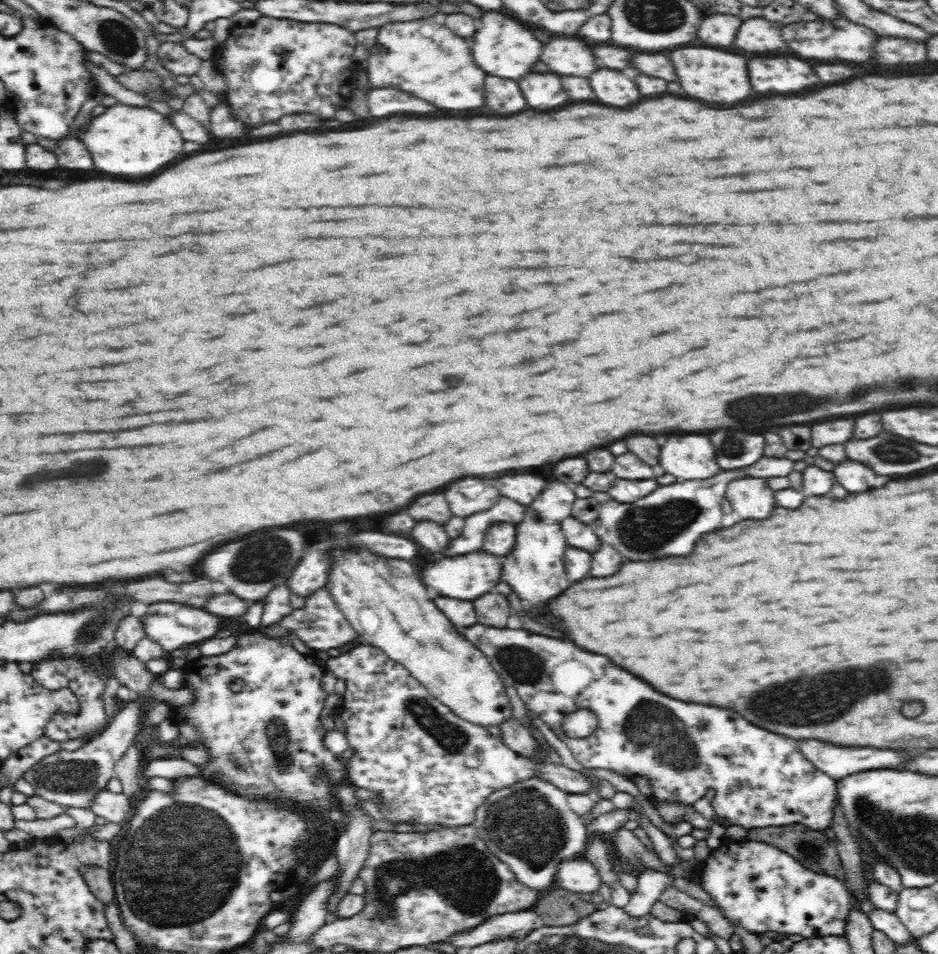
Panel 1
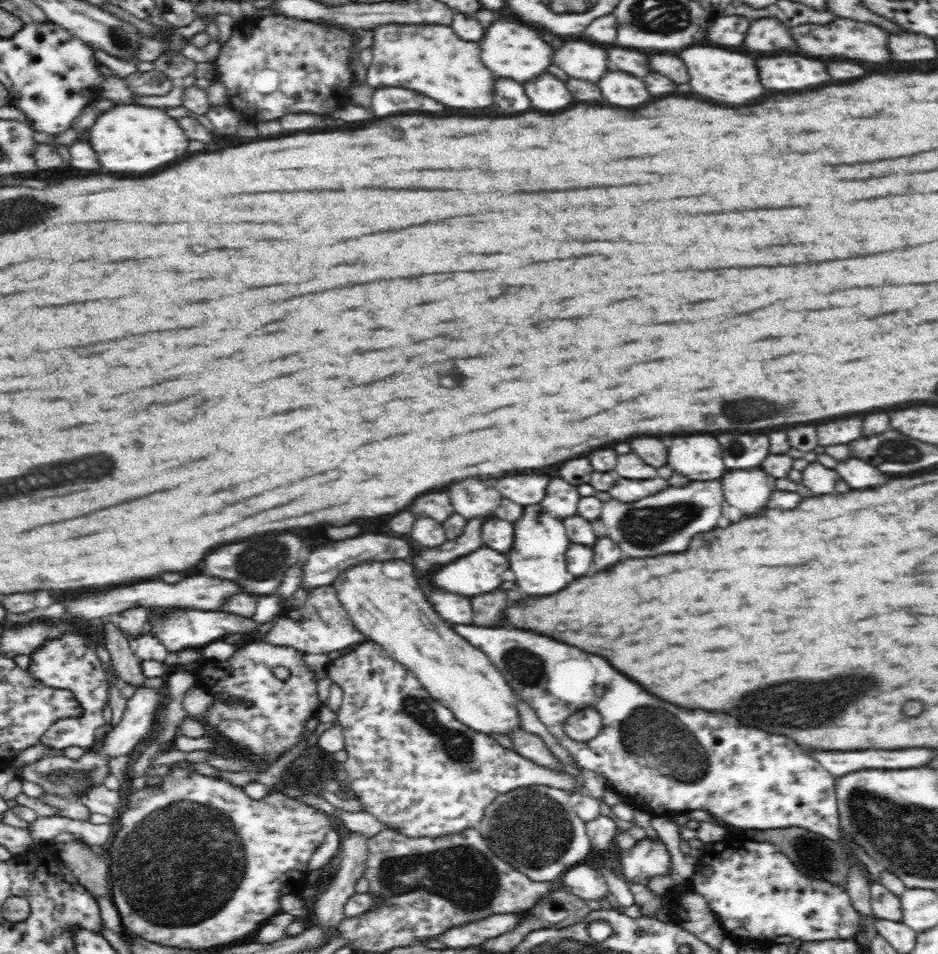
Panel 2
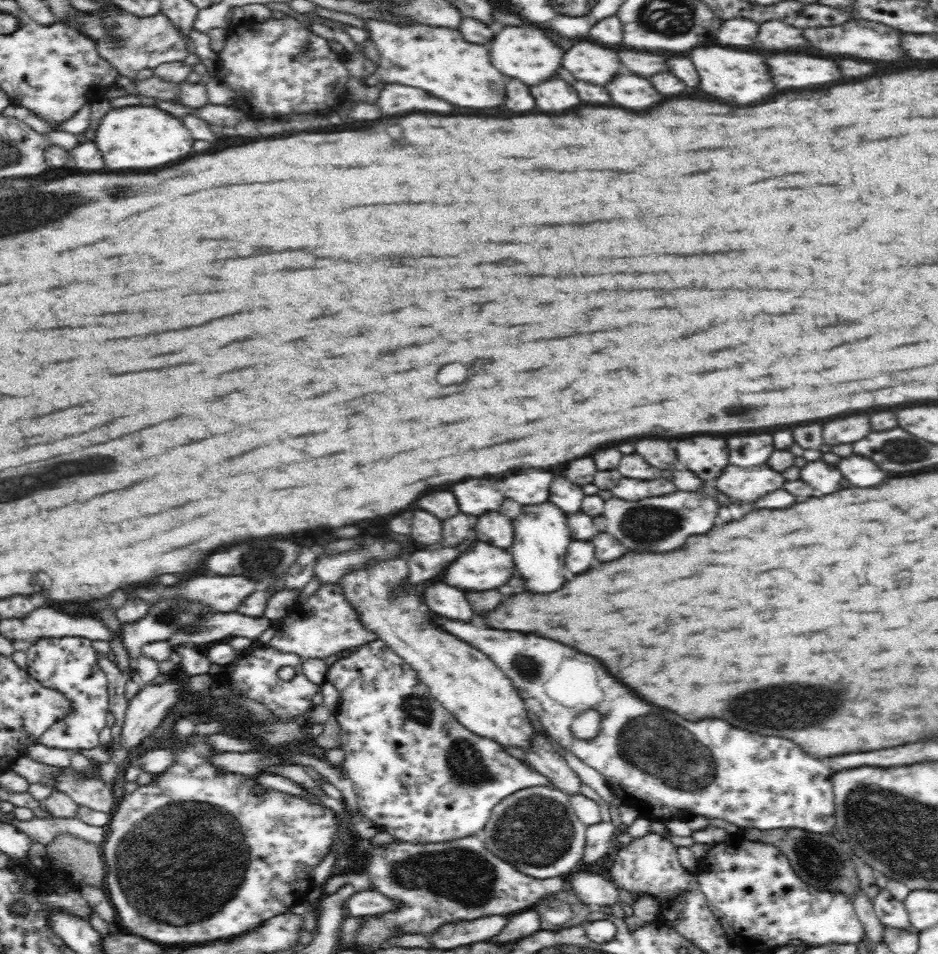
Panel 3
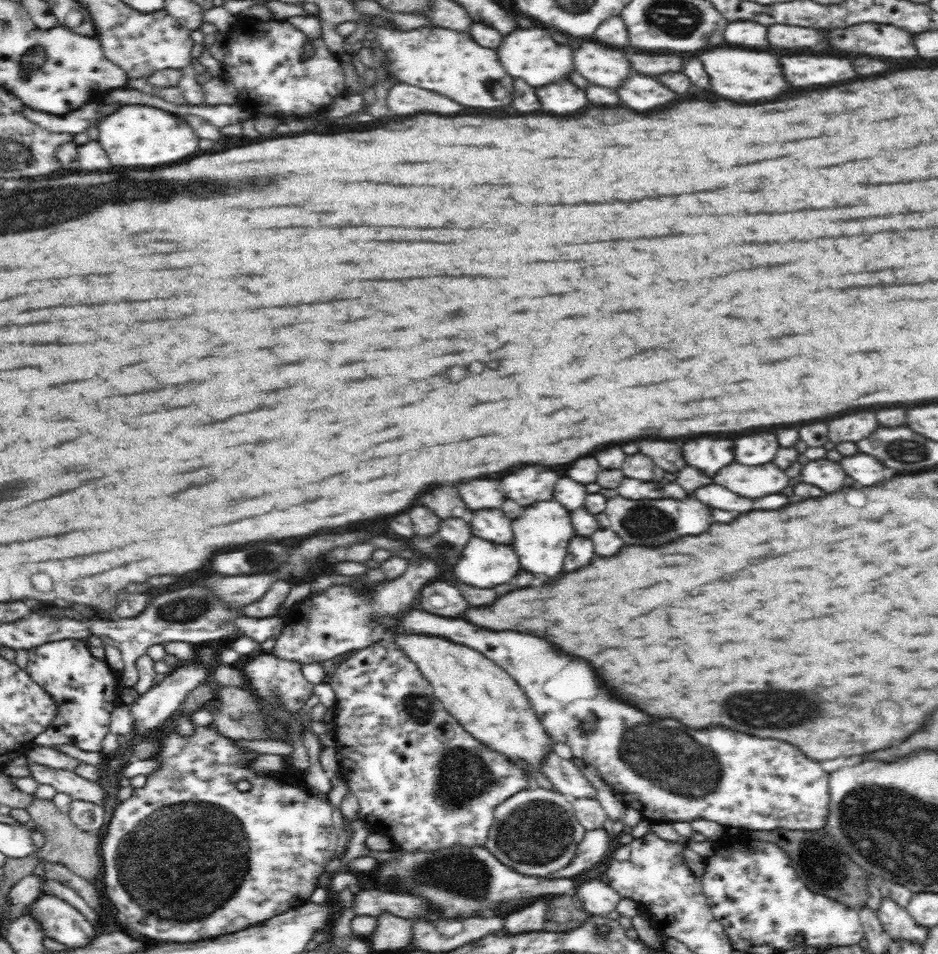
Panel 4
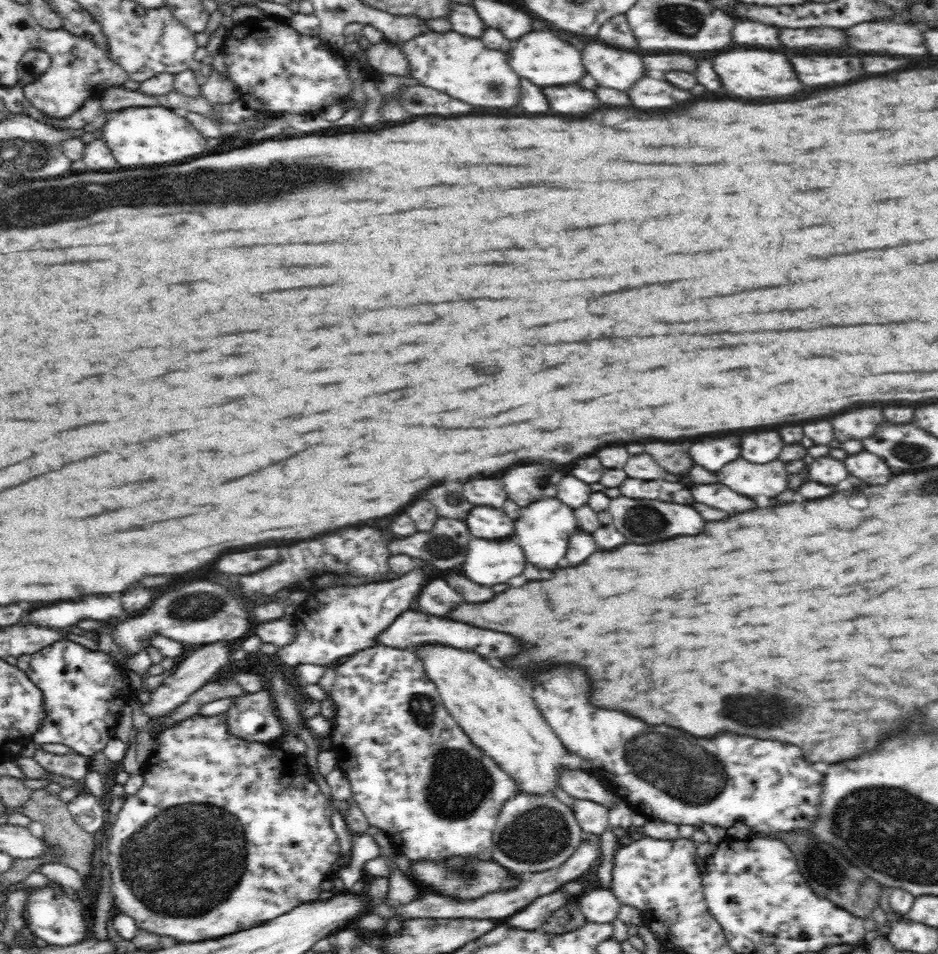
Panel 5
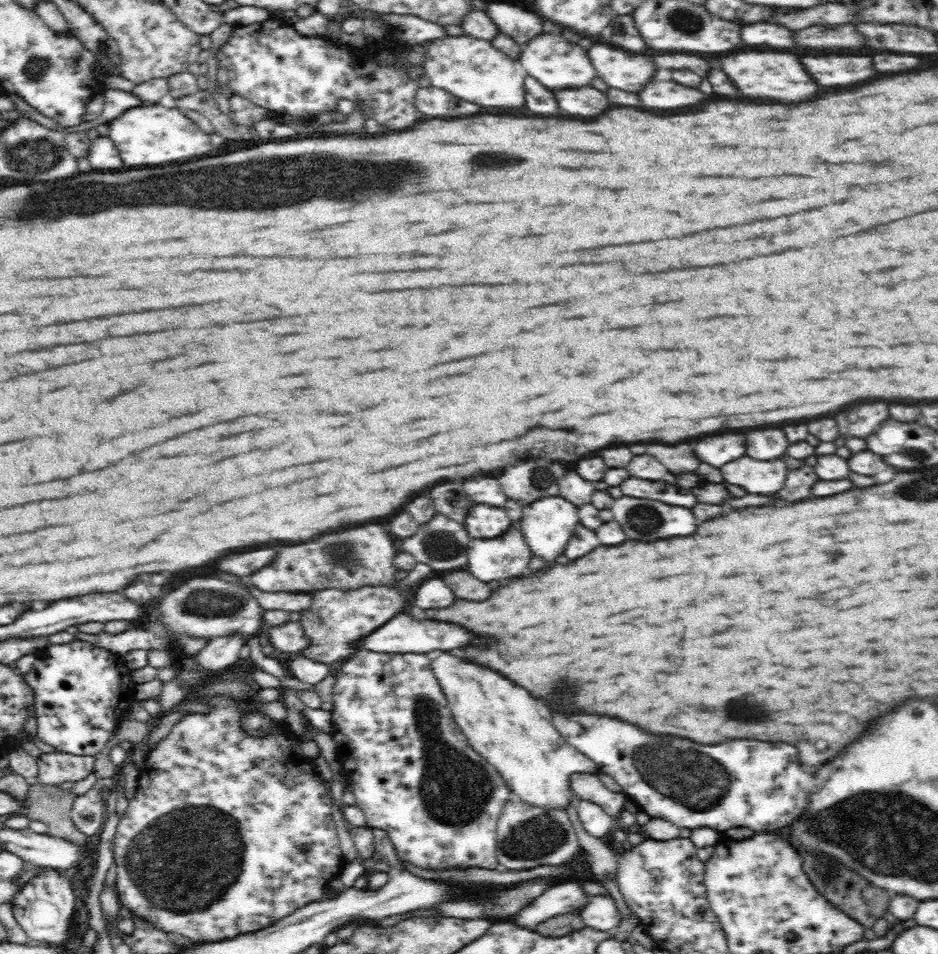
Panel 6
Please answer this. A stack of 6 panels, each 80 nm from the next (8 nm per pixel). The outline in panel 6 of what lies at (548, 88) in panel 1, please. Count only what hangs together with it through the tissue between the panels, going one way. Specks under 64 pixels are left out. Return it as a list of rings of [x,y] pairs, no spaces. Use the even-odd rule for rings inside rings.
[[[582,86],[574,90],[552,90],[560,114],[570,116],[596,116],[608,108],[608,102],[602,92]]]

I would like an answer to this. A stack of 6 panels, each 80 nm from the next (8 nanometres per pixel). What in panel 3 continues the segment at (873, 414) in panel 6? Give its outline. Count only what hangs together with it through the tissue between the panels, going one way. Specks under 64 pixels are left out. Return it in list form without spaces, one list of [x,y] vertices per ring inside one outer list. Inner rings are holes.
[[[850,416],[844,420],[834,420],[822,426],[824,444],[850,444],[864,438],[870,432],[866,416]]]

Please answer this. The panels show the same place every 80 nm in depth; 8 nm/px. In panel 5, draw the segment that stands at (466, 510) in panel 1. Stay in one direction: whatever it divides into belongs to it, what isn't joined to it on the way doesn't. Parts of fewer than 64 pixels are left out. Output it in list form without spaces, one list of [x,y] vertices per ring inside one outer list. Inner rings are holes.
[[[472,480],[462,486],[462,494],[474,506],[503,508],[503,504],[506,502],[504,488],[498,480]]]

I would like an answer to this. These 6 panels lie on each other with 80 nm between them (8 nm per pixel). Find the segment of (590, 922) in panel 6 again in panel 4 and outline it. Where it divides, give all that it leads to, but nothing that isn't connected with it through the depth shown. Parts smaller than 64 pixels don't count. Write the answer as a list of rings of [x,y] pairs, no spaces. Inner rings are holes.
[[[598,878],[580,880],[574,895],[590,920],[593,920],[592,916],[610,914],[621,900],[616,889]]]

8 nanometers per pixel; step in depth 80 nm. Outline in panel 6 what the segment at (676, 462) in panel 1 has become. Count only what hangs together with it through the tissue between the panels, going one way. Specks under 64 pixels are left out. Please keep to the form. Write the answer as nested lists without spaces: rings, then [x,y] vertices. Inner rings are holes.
[[[740,434],[712,436],[694,444],[694,456],[712,468],[720,468],[722,464],[728,464],[744,455],[744,436]]]

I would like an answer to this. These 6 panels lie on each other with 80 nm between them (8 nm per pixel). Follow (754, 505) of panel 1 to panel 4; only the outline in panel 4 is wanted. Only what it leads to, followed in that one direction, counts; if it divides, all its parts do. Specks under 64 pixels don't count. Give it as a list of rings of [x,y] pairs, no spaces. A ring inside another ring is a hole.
[[[772,462],[764,466],[728,464],[714,476],[712,483],[744,498],[760,498],[766,494],[782,492],[790,486],[790,478]]]

